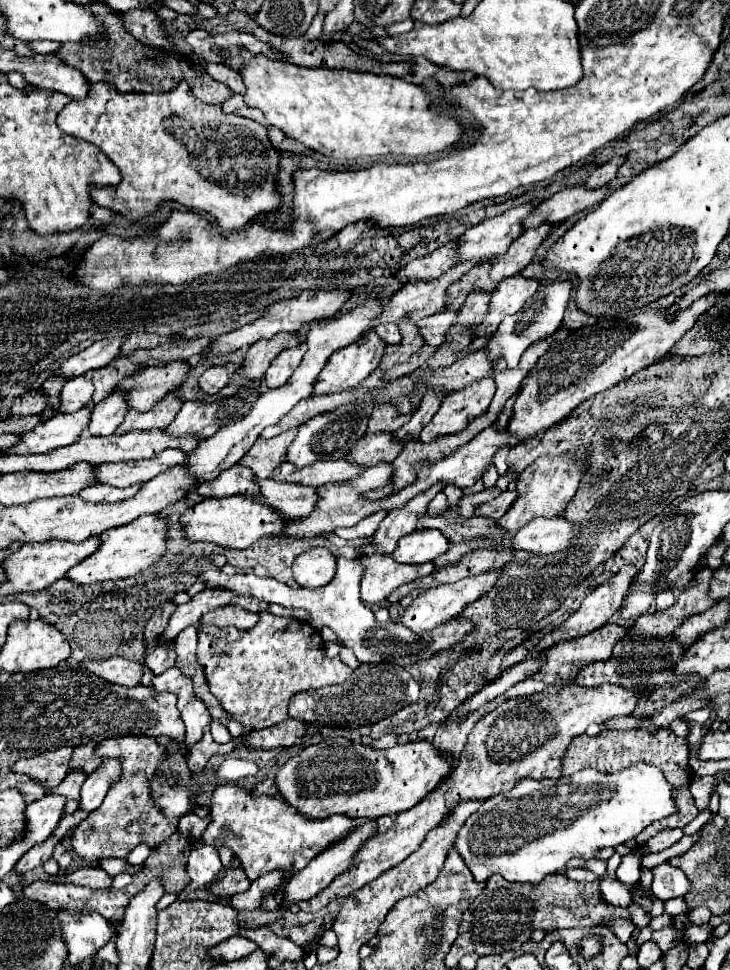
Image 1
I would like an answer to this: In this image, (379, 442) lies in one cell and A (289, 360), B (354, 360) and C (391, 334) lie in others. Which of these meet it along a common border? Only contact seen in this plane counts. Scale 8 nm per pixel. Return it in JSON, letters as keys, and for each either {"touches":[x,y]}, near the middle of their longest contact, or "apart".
{"A":"apart","B":"apart","C":"apart"}

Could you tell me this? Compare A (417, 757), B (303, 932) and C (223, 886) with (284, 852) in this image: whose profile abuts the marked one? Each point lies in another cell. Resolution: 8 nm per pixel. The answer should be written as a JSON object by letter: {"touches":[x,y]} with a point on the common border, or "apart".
{"A":{"touches":[315,818]},"B":"apart","C":{"touches":[245,874]}}

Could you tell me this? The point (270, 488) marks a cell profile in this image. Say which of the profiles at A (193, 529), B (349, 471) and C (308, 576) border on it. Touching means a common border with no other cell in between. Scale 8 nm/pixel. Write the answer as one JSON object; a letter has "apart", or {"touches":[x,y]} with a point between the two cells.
{"A":{"touches":[272,508]},"B":{"touches":[293,482]},"C":"apart"}

